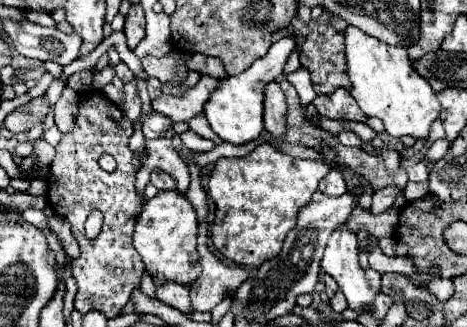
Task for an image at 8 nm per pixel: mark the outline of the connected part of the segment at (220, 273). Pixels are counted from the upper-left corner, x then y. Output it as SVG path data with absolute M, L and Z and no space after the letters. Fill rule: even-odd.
M206 245L198 247L198 253L202 273L190 287L192 307L196 311L212 311L248 279L248 273L242 267L226 267Z

